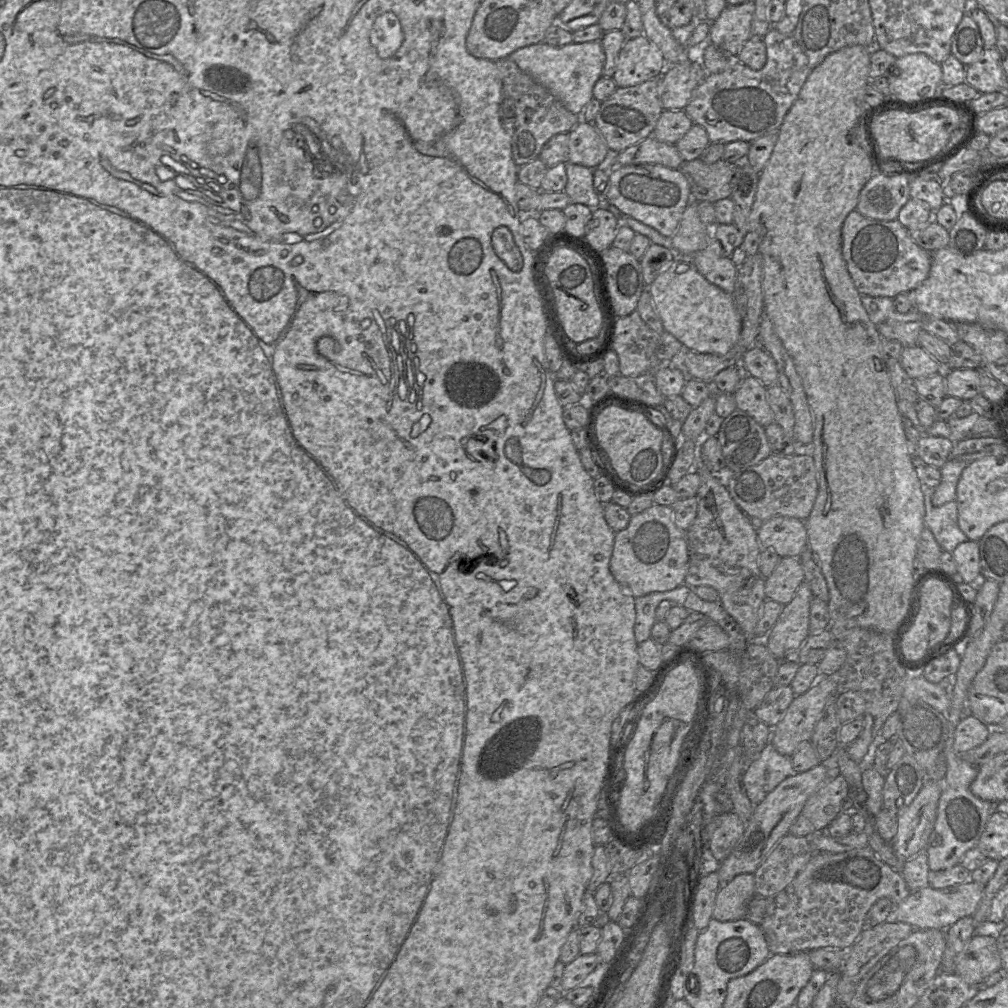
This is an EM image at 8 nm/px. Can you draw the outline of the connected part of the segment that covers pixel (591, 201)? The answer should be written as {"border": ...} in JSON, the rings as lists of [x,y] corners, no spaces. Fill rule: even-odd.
{"border":[[[565,162],[567,183],[564,192],[570,197],[571,203],[580,203],[591,209],[599,208],[602,203],[593,185],[593,170],[591,168]]]}

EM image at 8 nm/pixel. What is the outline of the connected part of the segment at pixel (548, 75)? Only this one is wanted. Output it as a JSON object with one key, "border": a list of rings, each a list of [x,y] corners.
{"border":[[[600,41],[554,47],[544,42],[520,48],[509,55],[518,67],[544,86],[570,112],[581,115],[593,98],[595,83],[603,76],[606,55]]]}

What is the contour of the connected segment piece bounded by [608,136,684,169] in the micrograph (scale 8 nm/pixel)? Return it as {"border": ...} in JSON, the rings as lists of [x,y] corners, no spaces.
{"border":[[[649,136],[625,150],[611,154],[610,168],[627,165],[659,164],[672,169],[679,169],[683,159],[675,145],[667,144]]]}

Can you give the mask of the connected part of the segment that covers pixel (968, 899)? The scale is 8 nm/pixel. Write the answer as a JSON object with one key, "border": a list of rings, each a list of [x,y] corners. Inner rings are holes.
{"border":[[[969,881],[944,889],[935,889],[931,886],[911,891],[908,897],[894,906],[887,917],[888,922],[901,922],[920,930],[937,929],[945,931],[964,917],[972,917],[983,895],[984,885]]]}

